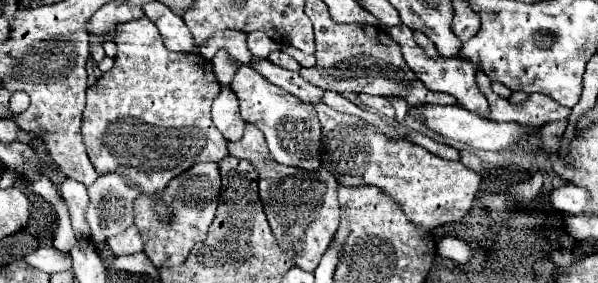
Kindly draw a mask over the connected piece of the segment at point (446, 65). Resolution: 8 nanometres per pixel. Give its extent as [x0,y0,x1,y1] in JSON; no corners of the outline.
[386,24,490,118]

